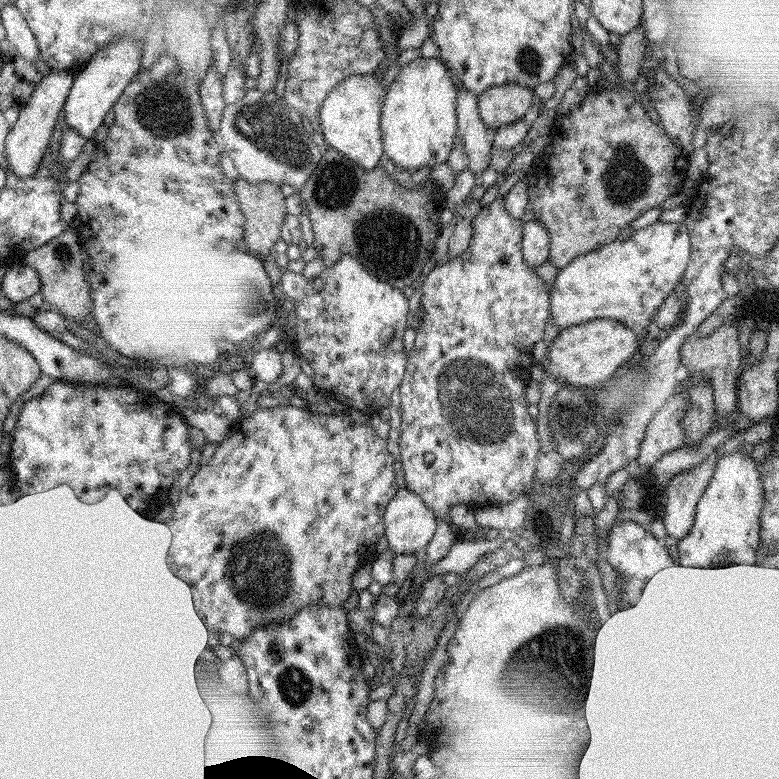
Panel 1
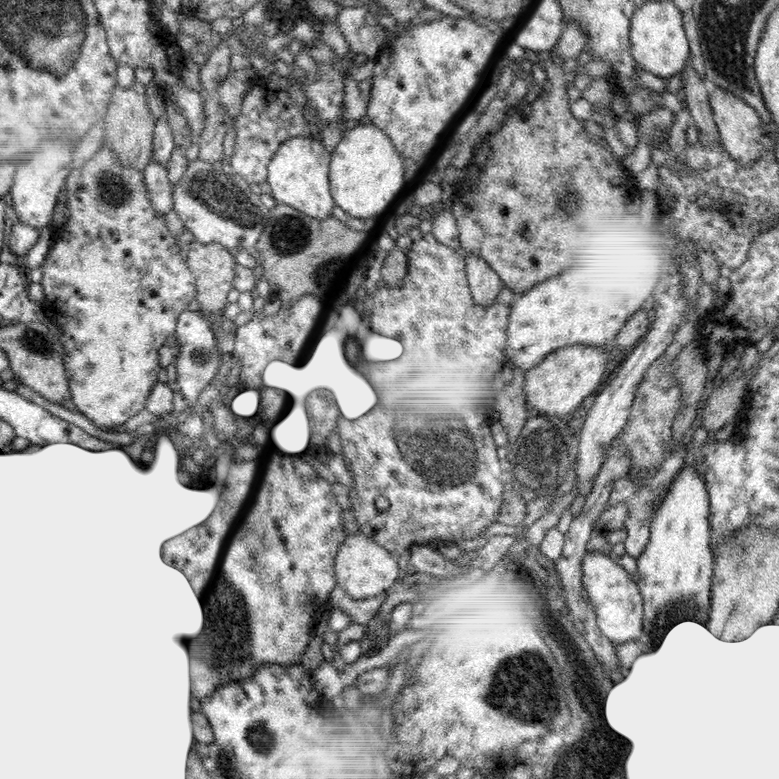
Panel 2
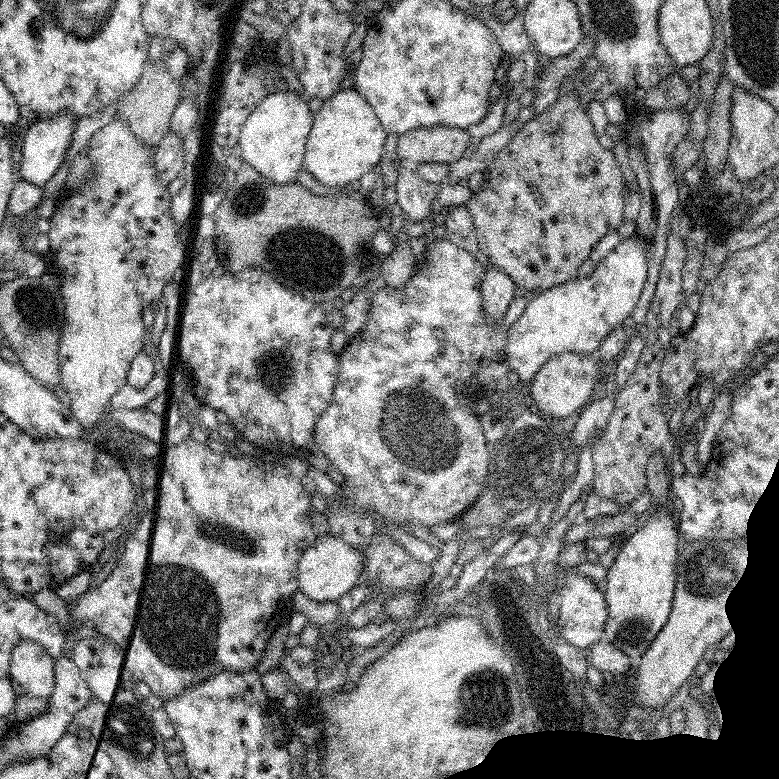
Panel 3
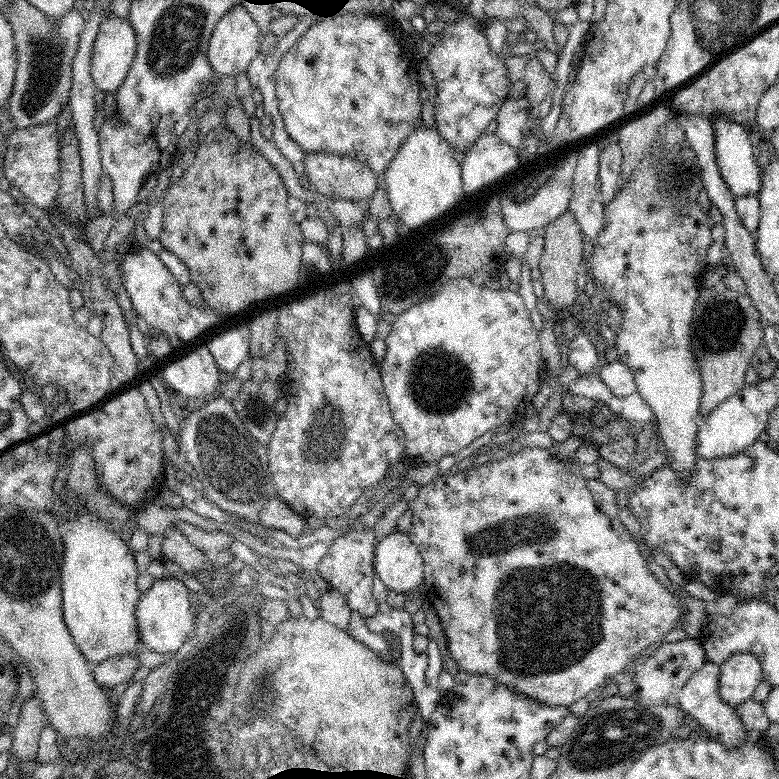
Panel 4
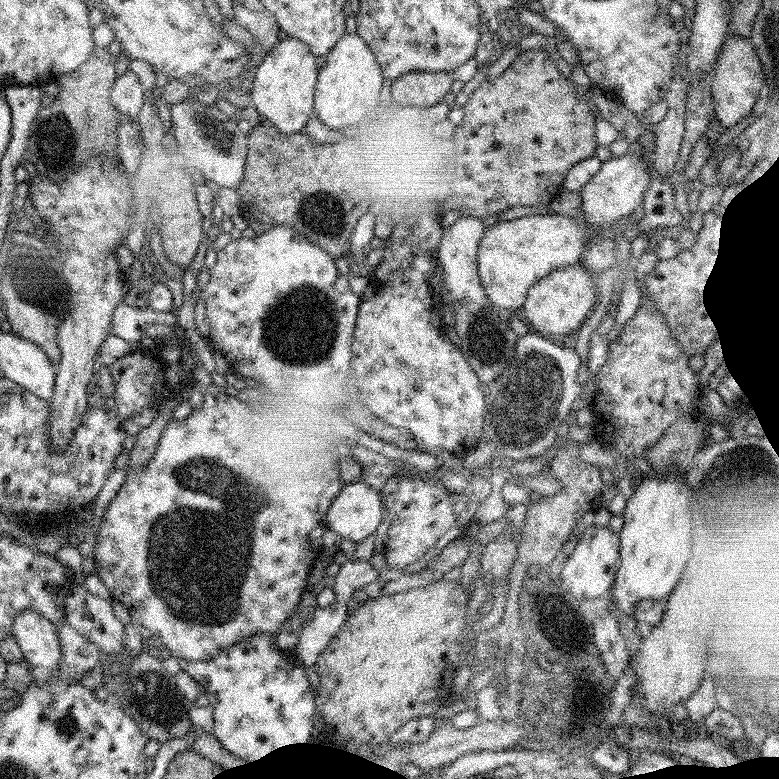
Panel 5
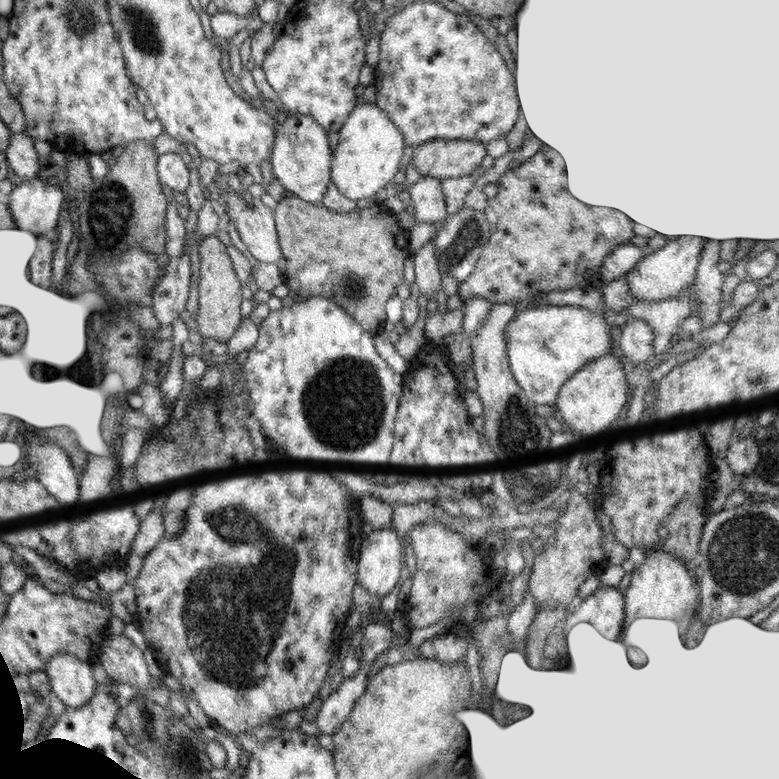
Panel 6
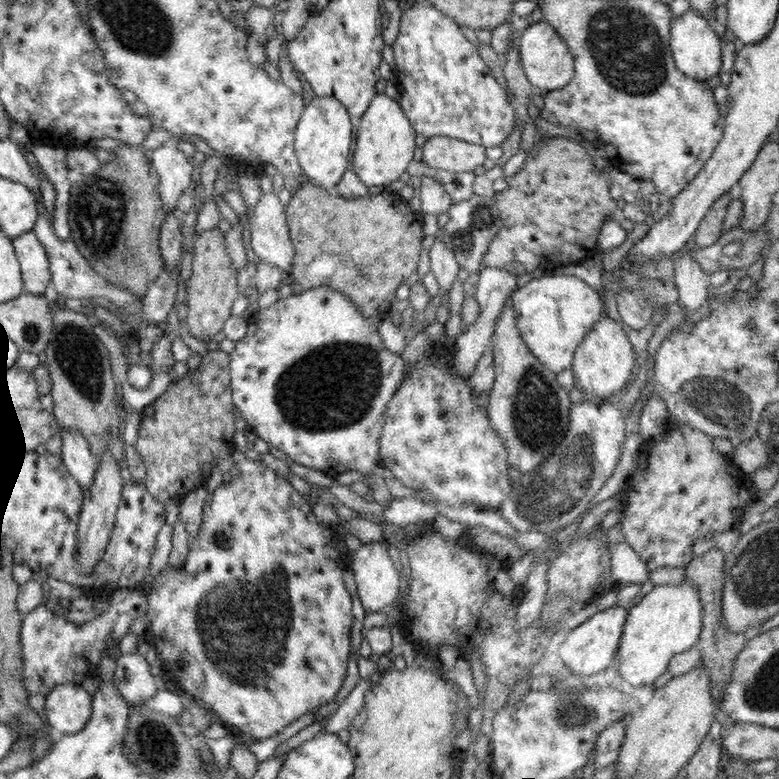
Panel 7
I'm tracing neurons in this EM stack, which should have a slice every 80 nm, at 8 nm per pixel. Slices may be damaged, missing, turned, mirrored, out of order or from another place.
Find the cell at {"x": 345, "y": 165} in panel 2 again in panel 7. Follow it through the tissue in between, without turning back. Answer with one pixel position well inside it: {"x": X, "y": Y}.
{"x": 387, "y": 144}

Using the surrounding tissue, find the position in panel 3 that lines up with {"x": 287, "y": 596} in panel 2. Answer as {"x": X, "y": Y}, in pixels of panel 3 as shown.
{"x": 248, "y": 596}

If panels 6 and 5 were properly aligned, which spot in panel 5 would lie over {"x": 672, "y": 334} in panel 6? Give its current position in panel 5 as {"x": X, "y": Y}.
{"x": 637, "y": 241}

